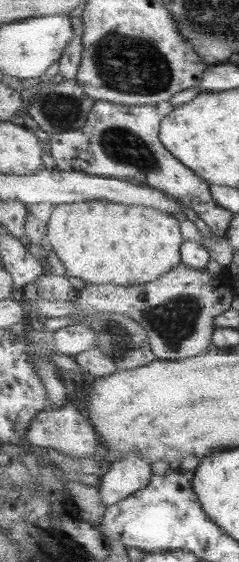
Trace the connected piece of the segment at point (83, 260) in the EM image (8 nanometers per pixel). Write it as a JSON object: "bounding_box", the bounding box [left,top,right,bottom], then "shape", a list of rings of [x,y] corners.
{"bounding_box":[47,200,186,287],"shape":[[[102,200],[63,203],[54,206],[47,222],[48,248],[60,257],[68,276],[81,278],[87,284],[115,283],[130,287],[155,282],[184,263],[182,247],[186,242],[182,223],[177,216],[148,206],[124,205]]]}

